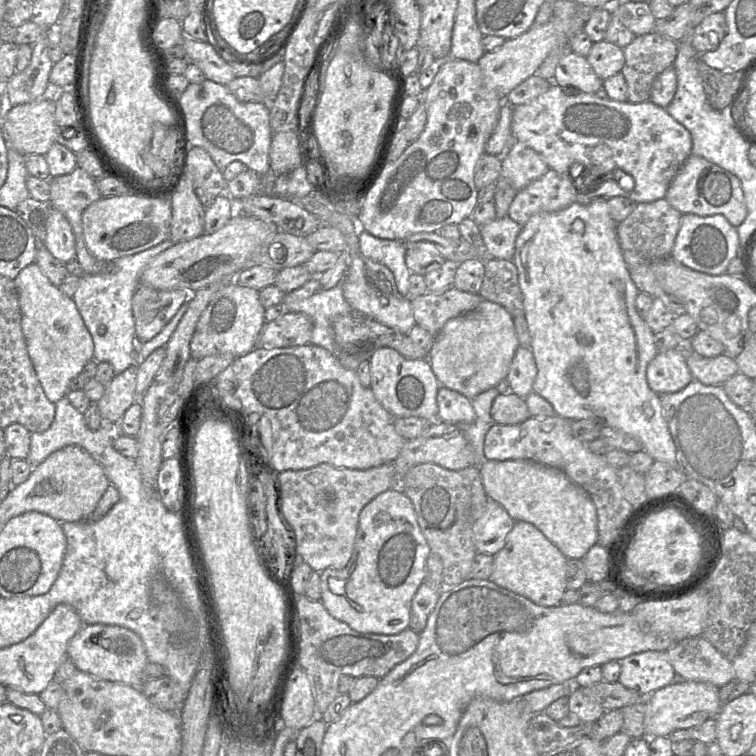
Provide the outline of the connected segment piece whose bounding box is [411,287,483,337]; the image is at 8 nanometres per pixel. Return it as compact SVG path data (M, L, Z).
M453 287L443 294L411 297L411 305L415 323L435 337L449 319L474 310L482 300L479 294Z

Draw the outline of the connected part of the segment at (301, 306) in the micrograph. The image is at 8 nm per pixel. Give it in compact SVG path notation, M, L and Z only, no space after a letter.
M313 276L301 287L285 293L285 297L281 303L285 303L287 312L299 312L309 316L312 320L313 331L310 339L310 344L320 346L332 353L339 363L346 369L357 372L362 361L342 352L335 343L334 332L332 328L332 320L336 315L350 313L353 308L347 303L343 296L344 277L337 283L336 286L329 290L321 290L319 276Z

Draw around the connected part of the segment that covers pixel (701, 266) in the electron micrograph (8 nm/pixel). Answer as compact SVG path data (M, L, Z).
M683 214L671 256L695 271L716 276L727 272L730 262L738 255L738 247L737 228L724 216Z

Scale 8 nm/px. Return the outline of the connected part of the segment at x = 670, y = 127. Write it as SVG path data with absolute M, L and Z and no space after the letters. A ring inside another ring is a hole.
M555 80L551 81L550 88L539 95L534 100L518 106L513 106L512 120L511 120L511 133L513 141L525 143L527 146L535 150L546 162L551 170L556 171L562 175L570 176L570 168L573 163L580 163L584 166L584 173L581 177L585 177L587 173L595 175L599 179L599 192L600 197L610 199L613 197L621 196L626 197L637 204L653 202L659 199L666 199L666 193L672 182L674 176L692 154L692 136L690 132L679 122L677 122L667 111L655 105L650 100L642 103L630 103L628 101L618 102L611 99L599 98L595 94L579 93L575 96L568 96L563 92L562 87L556 84ZM623 175L630 175L634 179L634 188L632 191L623 190L618 181L623 178Z

